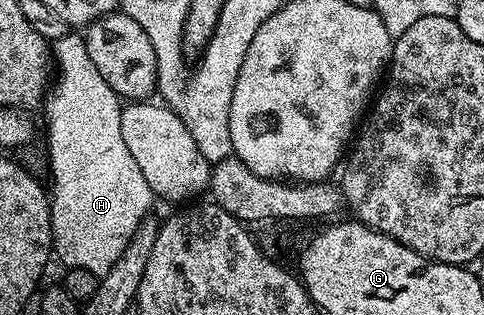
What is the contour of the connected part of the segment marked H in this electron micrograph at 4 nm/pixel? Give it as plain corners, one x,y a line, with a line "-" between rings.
67,32
63,38
53,39
52,58
56,63
56,77
44,106
50,120
50,170
54,176
50,199
52,250
63,262
63,267
87,269
101,276
120,260
120,254
128,248
136,228
151,213
150,201
154,202
156,197
124,144
120,132
123,103
108,80
100,76
96,64
92,64
85,37
78,32

